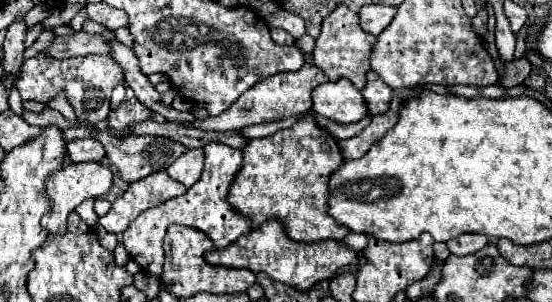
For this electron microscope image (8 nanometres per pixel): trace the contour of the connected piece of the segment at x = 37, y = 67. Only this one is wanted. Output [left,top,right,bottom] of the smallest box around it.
[17,53,123,123]

